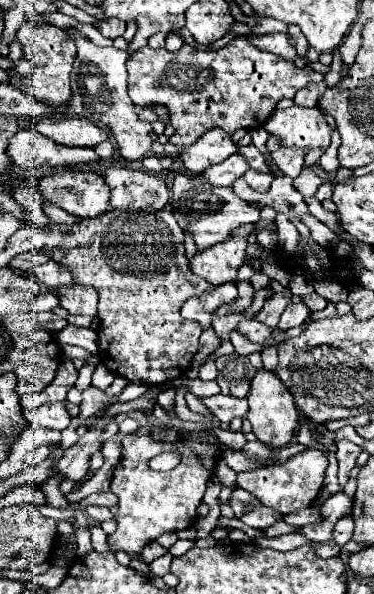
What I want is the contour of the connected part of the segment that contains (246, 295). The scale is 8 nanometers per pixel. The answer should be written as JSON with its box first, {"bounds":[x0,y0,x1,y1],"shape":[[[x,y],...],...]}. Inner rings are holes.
{"bounds":[217,281,253,317],"shape":[[[237,281],[237,289],[239,289],[239,295],[233,303],[227,303],[225,307],[219,307],[217,309],[217,315],[219,317],[225,317],[225,315],[231,315],[231,313],[241,313],[245,311],[251,301],[253,301],[253,287],[249,281]]]}

